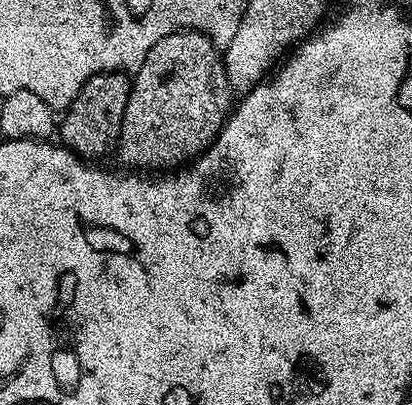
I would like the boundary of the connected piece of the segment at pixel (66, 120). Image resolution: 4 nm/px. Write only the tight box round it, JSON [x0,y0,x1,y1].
[59,71,132,161]

